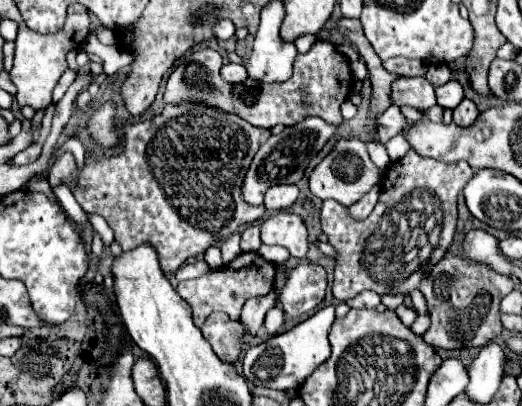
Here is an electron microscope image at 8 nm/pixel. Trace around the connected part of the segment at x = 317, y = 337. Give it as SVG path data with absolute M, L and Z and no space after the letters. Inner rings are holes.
M334 306L318 310L314 316L304 320L302 324L294 326L284 334L276 334L266 342L250 348L244 358L244 376L250 384L262 384L274 390L288 390L298 388L302 382L330 356L330 342L328 330L334 322Z

